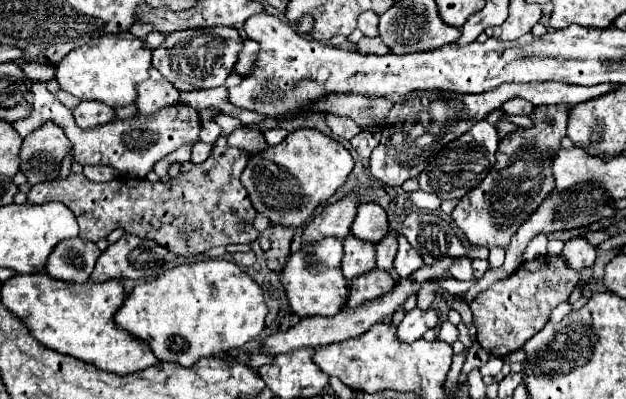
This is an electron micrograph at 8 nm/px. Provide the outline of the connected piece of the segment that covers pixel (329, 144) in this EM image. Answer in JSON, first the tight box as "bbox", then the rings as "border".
{"bbox":[241,130,353,228],"border":[[[295,130],[289,136],[289,144],[283,154],[253,154],[241,182],[249,192],[253,208],[269,218],[273,226],[299,228],[307,222],[313,210],[329,200],[329,194],[345,182],[353,170],[353,158],[349,150],[335,142],[331,136],[319,130]]]}

